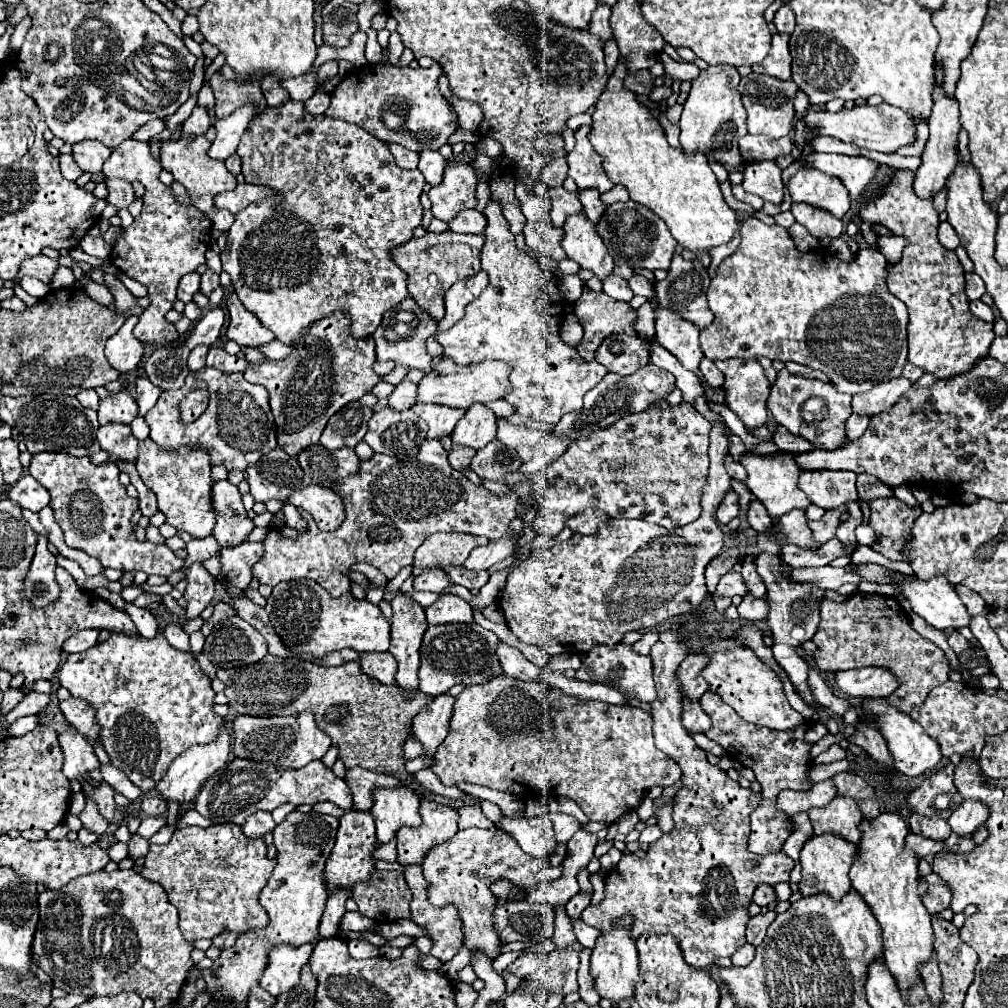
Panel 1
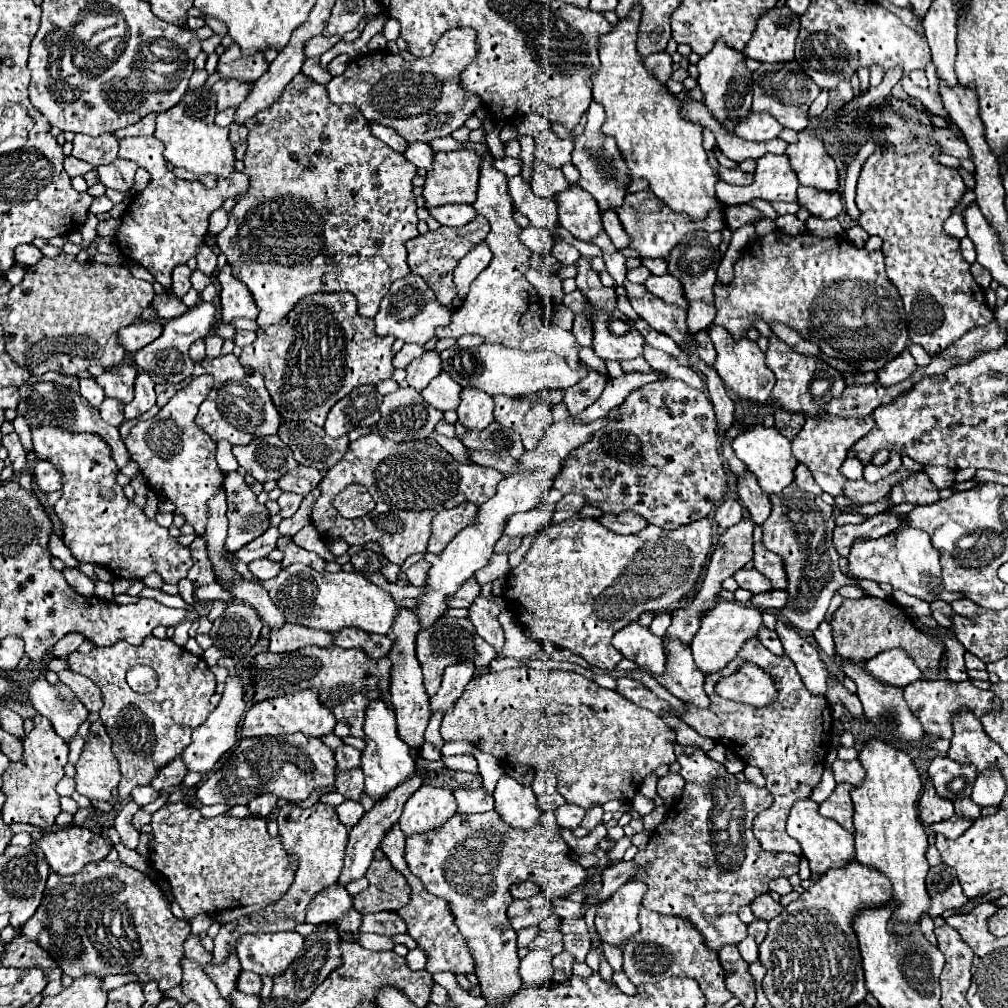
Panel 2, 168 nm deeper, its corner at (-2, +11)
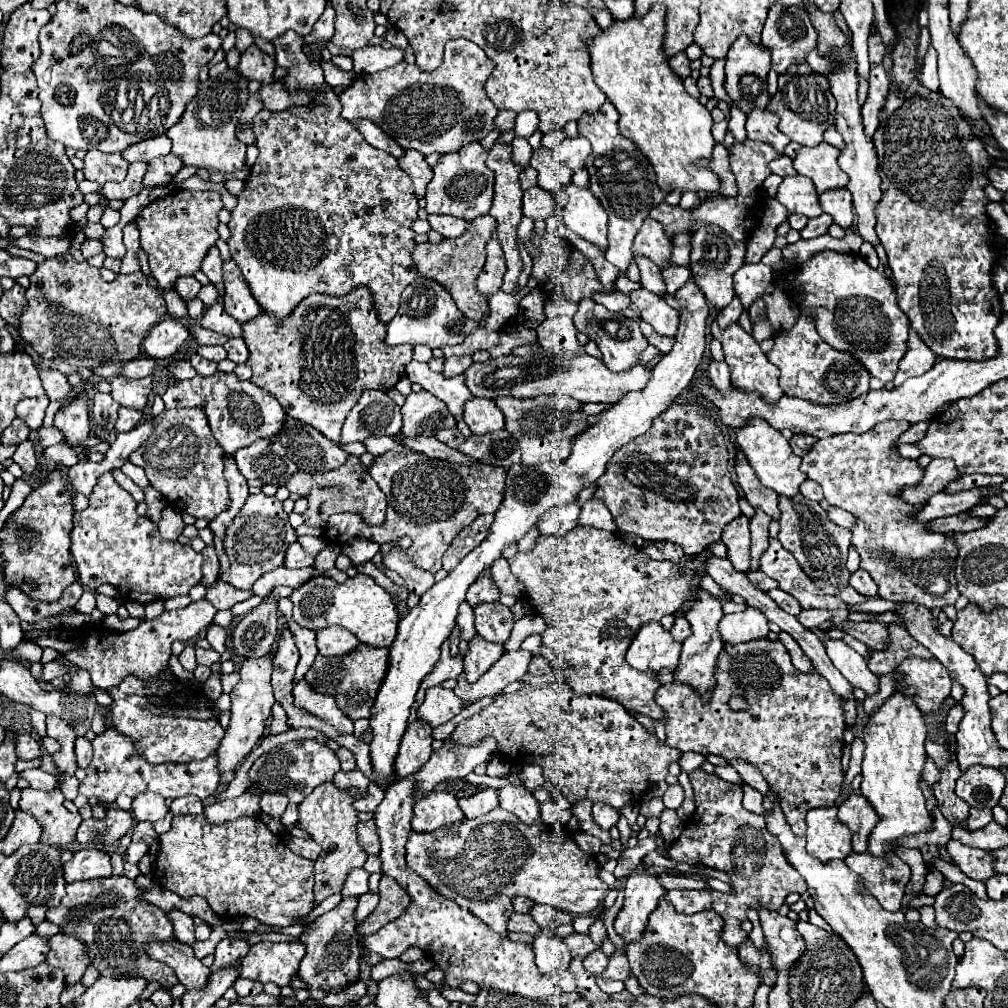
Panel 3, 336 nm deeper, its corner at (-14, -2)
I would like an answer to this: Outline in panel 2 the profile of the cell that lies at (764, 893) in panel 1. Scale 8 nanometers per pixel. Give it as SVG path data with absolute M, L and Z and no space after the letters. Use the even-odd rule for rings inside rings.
M769 892L761 894L759 898L755 898L755 902L751 904L751 908L753 908L755 916L763 918L763 920L771 920L771 918L775 918L783 910L783 906L779 902L775 902Z

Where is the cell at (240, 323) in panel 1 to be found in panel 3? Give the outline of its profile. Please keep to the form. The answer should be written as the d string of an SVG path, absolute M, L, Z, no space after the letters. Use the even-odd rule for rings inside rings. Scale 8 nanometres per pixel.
M233 259L223 263L223 285L225 285L225 297L223 297L225 311L233 315L239 323L255 319L255 315L263 311L259 303L255 303L255 297L251 295L251 289Z

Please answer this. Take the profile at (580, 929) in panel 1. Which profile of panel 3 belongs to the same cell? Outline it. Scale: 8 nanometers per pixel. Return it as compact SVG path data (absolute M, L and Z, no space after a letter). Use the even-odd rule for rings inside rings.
M535 903L535 905L529 909L529 915L533 917L535 923L539 923L539 927L551 927L553 931L557 929L557 925L573 923L573 917L571 917L569 913L557 911L557 909L551 907L551 905L539 905L539 903Z

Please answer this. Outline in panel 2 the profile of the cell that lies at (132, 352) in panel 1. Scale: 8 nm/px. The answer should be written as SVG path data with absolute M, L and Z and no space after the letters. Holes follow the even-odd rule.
M153 320L153 322L135 322L135 324L127 326L127 328L121 328L117 332L117 340L119 340L119 344L127 352L135 354L143 346L151 344L161 334L161 330L163 330L163 326L161 326L159 320Z

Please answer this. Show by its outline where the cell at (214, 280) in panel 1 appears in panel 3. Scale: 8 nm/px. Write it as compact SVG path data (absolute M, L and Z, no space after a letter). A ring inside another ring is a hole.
M211 247L211 251L205 255L205 259L201 263L201 271L209 277L209 281L213 285L221 283L221 265L223 265L223 259L219 257L219 249Z

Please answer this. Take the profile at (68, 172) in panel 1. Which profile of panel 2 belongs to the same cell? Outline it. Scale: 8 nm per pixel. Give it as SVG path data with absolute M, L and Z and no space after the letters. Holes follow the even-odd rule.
M67 156L67 158L65 158L65 172L67 172L69 176L83 176L83 174L87 174L91 168L93 168L91 164L87 164L87 162L83 162L83 160L75 158L75 156Z

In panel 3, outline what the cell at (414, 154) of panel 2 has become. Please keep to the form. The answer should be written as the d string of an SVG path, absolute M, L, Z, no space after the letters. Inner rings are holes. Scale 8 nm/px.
M407 149L399 157L399 167L411 177L413 187L415 187L415 197L423 199L427 179L431 179L431 167L425 163L423 155L419 151L415 151L415 149Z

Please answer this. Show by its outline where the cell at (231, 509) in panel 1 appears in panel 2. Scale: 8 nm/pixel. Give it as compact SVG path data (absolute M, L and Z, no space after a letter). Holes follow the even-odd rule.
M237 472L225 474L223 488L227 494L229 518L227 550L235 552L239 546L255 540L259 534L263 534L263 530L269 528L269 510L263 504L257 504L255 494Z

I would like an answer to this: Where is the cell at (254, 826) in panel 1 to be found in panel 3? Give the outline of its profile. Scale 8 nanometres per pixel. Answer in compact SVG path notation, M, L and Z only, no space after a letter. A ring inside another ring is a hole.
M271 791L261 793L261 809L263 809L263 813L267 813L271 817L281 817L287 803L289 803L289 799L285 793L271 793Z

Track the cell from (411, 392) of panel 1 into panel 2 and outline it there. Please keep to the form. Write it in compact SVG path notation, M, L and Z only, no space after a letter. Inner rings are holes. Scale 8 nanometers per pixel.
M425 352L423 356L415 358L407 366L407 384L411 388L415 388L417 392L421 392L431 382L431 378L435 378L439 372L441 372L439 354L437 352Z

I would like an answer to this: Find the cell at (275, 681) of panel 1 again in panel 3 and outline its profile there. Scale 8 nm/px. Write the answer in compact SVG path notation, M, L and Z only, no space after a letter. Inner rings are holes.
M361 643L361 647L357 647L355 651L351 651L347 655L341 655L341 657L317 655L317 659L315 659L313 667L307 671L305 679L309 681L309 685L315 691L333 695L337 699L339 709L345 715L349 715L353 721L357 721L361 717L369 717L377 691L387 673L387 667L389 667L389 649L373 649L373 647Z

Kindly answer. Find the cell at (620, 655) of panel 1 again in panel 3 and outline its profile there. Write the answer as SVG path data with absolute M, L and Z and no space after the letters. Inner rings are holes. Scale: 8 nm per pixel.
M659 621L645 623L627 649L627 663L635 669L675 667L681 655L681 641L675 641Z

